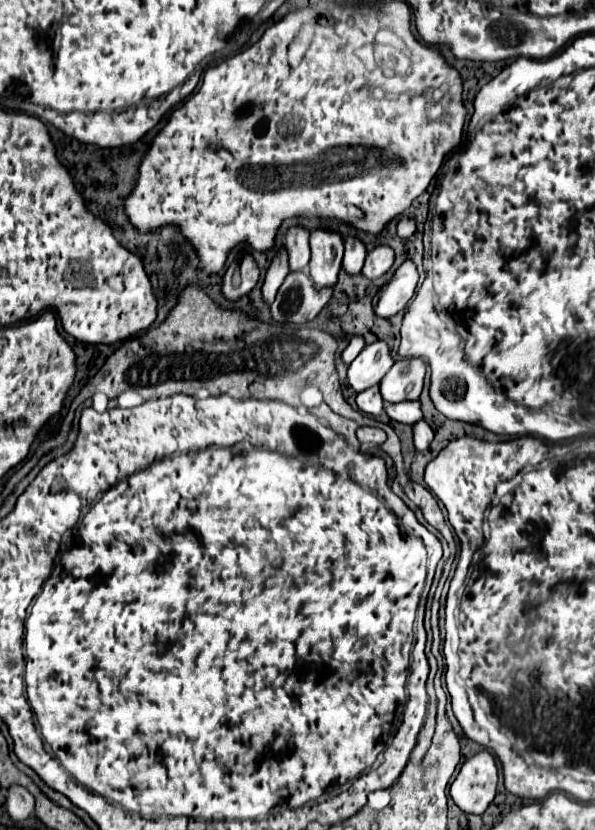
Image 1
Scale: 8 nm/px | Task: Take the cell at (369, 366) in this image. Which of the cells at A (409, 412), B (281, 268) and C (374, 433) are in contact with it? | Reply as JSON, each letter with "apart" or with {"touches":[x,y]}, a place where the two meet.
{"A":"apart","B":"apart","C":"apart"}

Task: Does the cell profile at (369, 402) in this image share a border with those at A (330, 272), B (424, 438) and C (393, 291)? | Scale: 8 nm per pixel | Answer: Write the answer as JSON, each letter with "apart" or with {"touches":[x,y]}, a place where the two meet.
{"A":"apart","B":"apart","C":"apart"}

